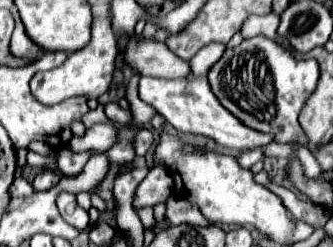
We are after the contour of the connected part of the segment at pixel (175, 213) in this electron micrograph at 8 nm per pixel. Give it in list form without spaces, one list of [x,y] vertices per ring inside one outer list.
[[[170,197],[170,201],[166,201],[166,219],[170,221],[170,225],[182,225],[182,223],[188,223],[188,225],[210,225],[200,209],[190,203],[188,199],[176,199],[176,197]]]

